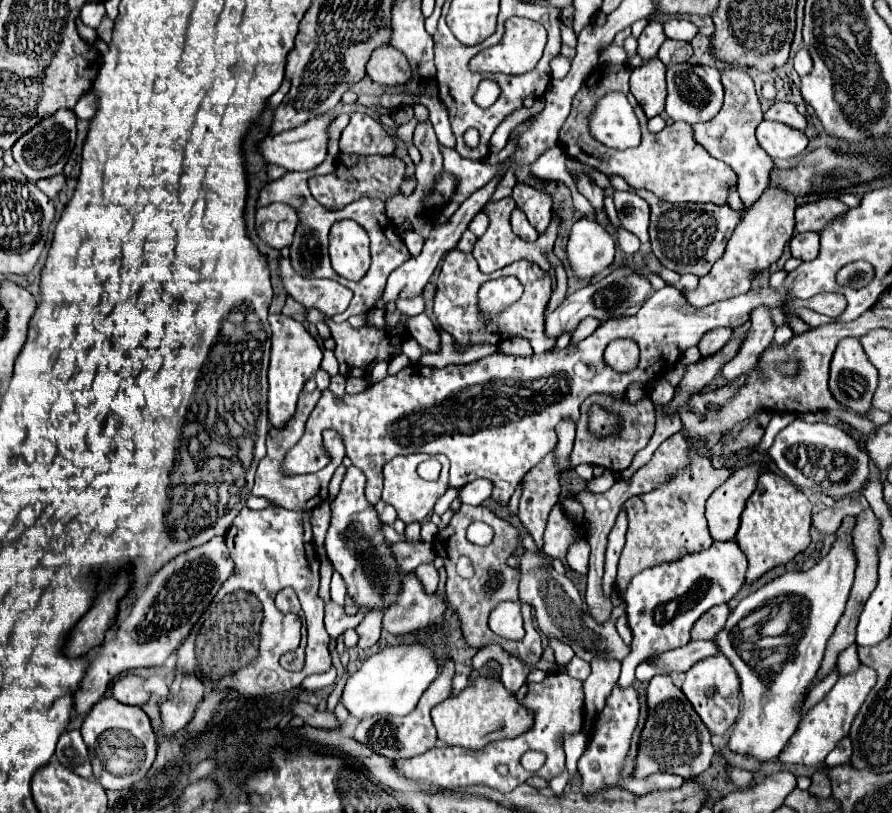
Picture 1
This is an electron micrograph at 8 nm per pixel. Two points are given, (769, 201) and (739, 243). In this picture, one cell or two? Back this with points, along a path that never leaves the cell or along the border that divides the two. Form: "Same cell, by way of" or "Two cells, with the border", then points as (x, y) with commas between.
Same cell, by way of (758, 222)

